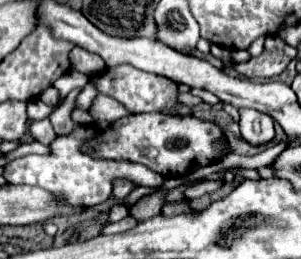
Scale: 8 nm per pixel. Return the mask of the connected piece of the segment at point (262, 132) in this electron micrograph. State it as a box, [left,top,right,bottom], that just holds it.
[240,110,276,146]

